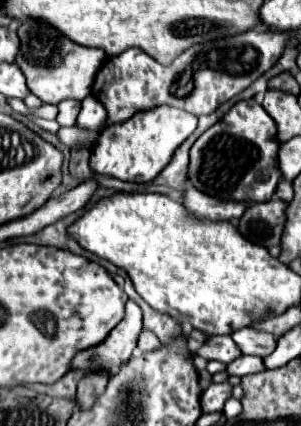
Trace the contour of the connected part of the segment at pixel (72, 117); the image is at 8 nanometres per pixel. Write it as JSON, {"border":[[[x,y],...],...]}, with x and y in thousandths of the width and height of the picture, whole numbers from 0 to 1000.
{"border":[[[216,235],[196,244],[196,268],[189,268],[189,286],[203,296],[243,296],[256,282],[256,268],[269,258],[269,239],[243,239],[243,235]]]}

